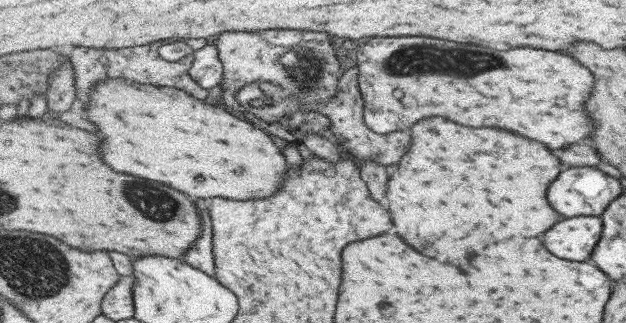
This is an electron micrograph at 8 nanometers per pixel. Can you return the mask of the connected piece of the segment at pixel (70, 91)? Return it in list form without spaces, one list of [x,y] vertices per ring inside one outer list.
[[[71,64],[61,68],[59,72],[56,72],[56,76],[53,76],[53,83],[50,84],[46,98],[49,101],[49,114],[53,118],[57,114],[71,110],[71,106],[75,104],[75,100],[78,98],[77,82]]]

